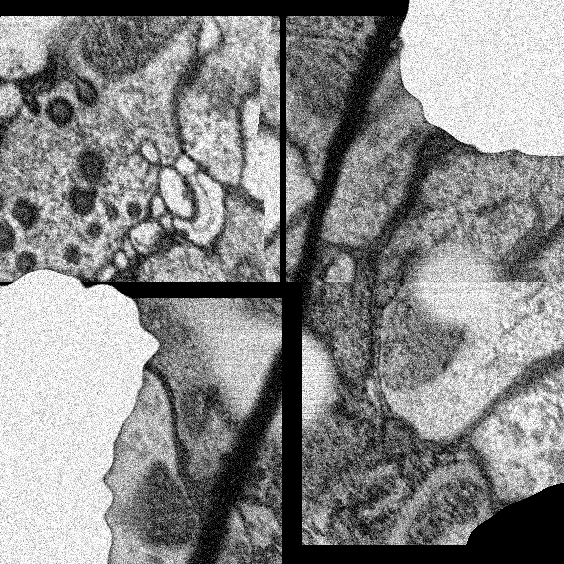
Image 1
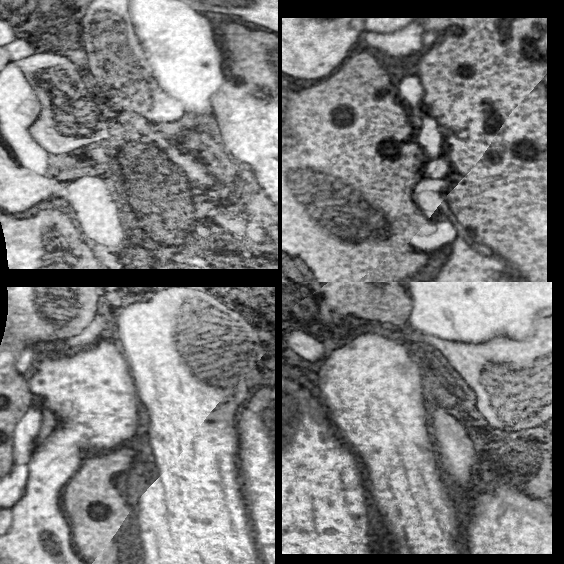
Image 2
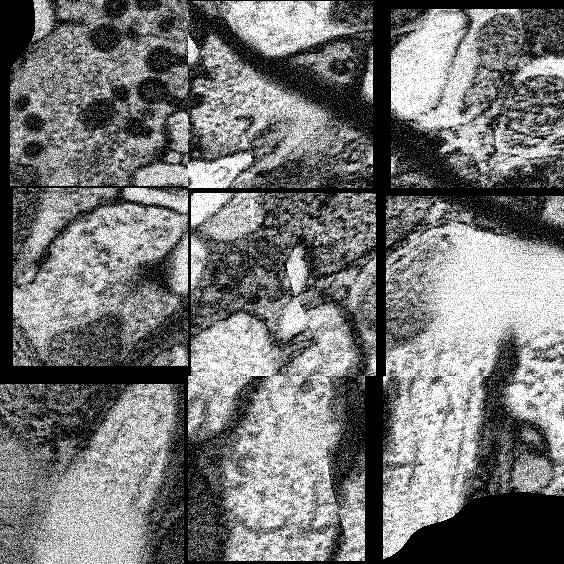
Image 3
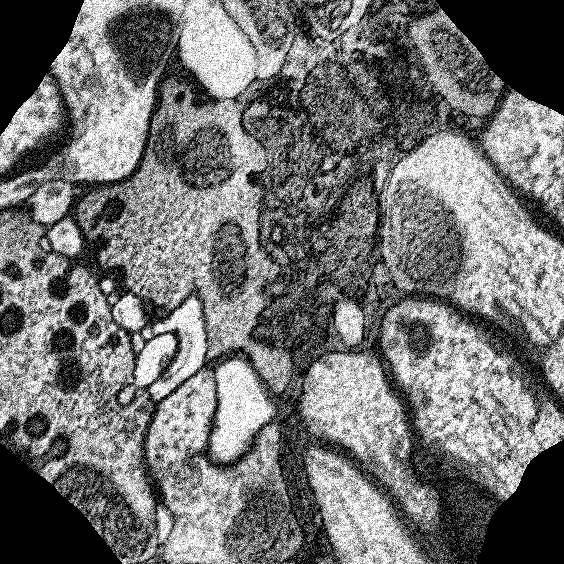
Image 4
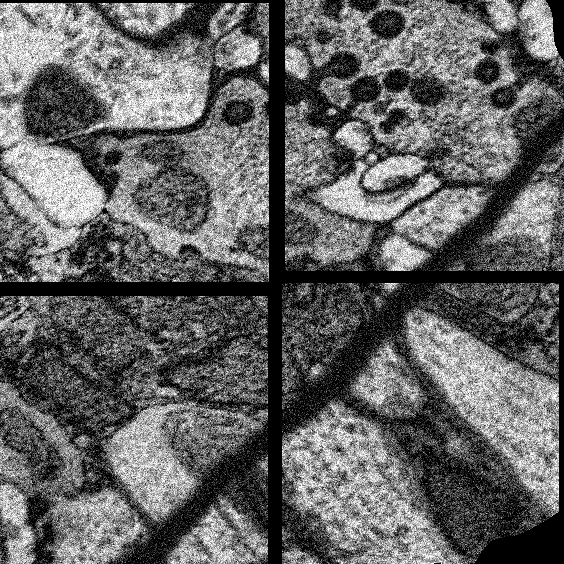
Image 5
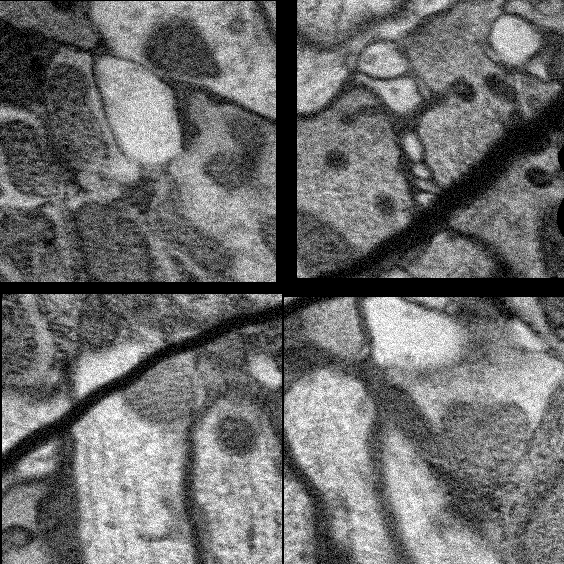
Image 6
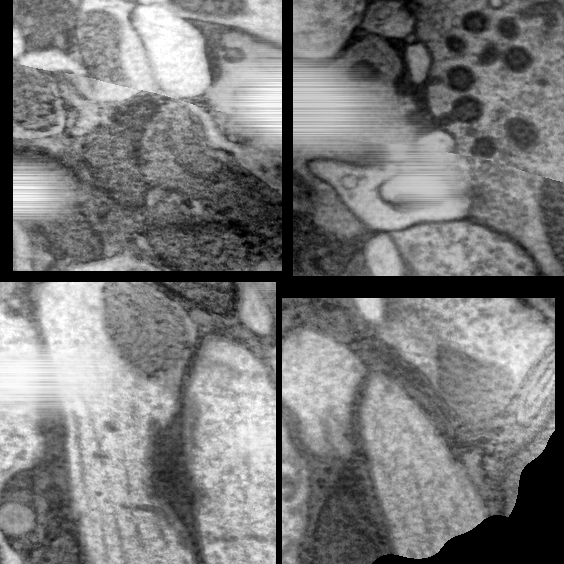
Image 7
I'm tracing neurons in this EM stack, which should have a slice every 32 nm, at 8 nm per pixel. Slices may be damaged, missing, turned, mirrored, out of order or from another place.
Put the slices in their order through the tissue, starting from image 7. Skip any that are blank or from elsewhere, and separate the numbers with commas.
7, 3, 5, 4, 1, 6, 2

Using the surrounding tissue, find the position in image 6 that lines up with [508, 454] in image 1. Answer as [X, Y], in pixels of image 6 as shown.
[33, 417]

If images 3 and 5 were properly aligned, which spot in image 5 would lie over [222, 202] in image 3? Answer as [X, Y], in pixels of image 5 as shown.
[339, 216]

